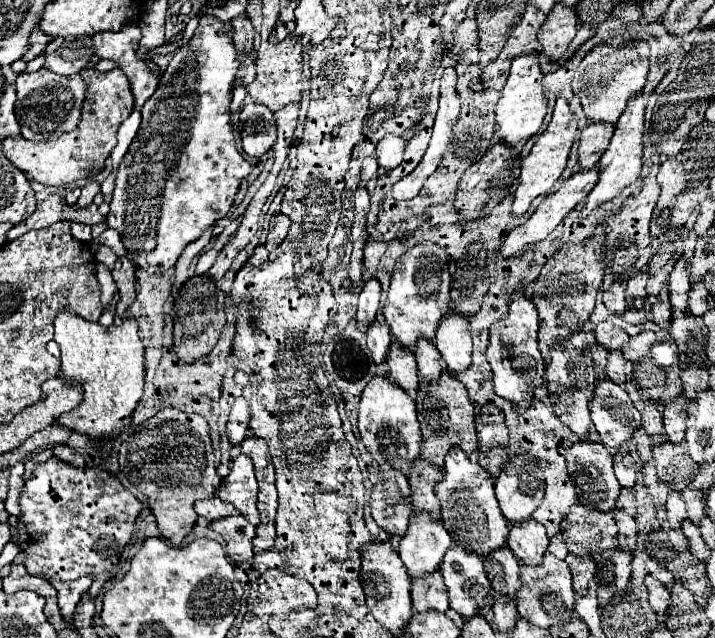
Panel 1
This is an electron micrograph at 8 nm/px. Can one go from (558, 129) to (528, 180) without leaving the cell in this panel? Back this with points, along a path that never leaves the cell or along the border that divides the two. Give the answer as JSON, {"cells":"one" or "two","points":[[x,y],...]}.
{"cells":"one","points":[[553,142],[545,150]]}

